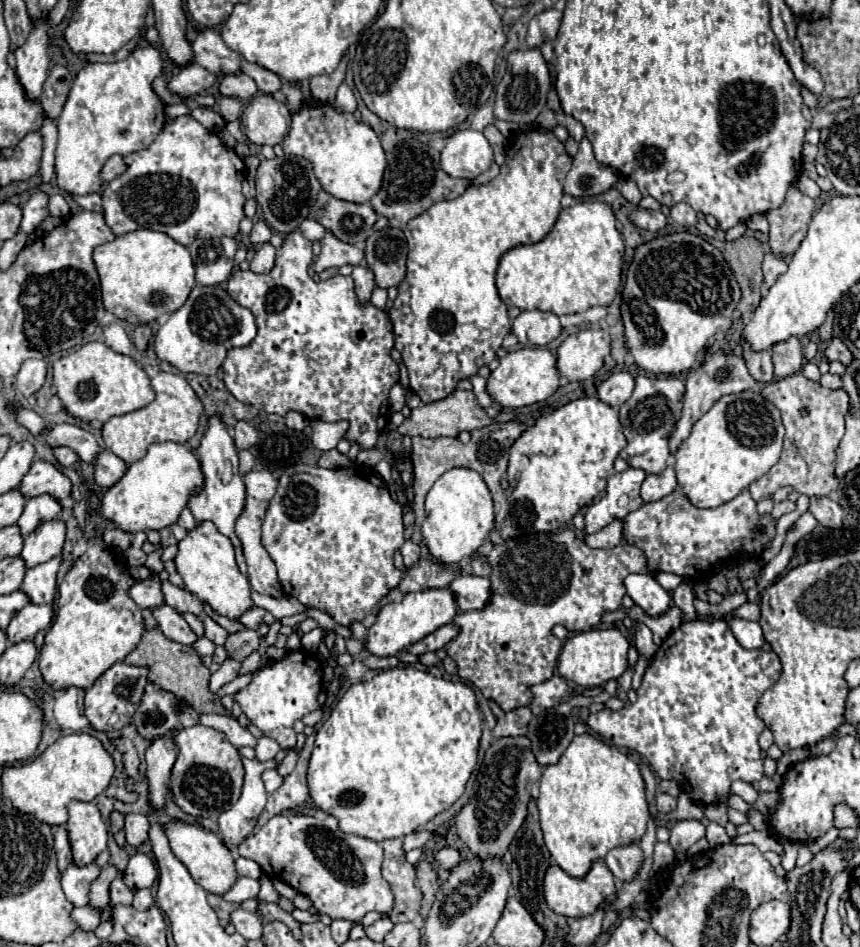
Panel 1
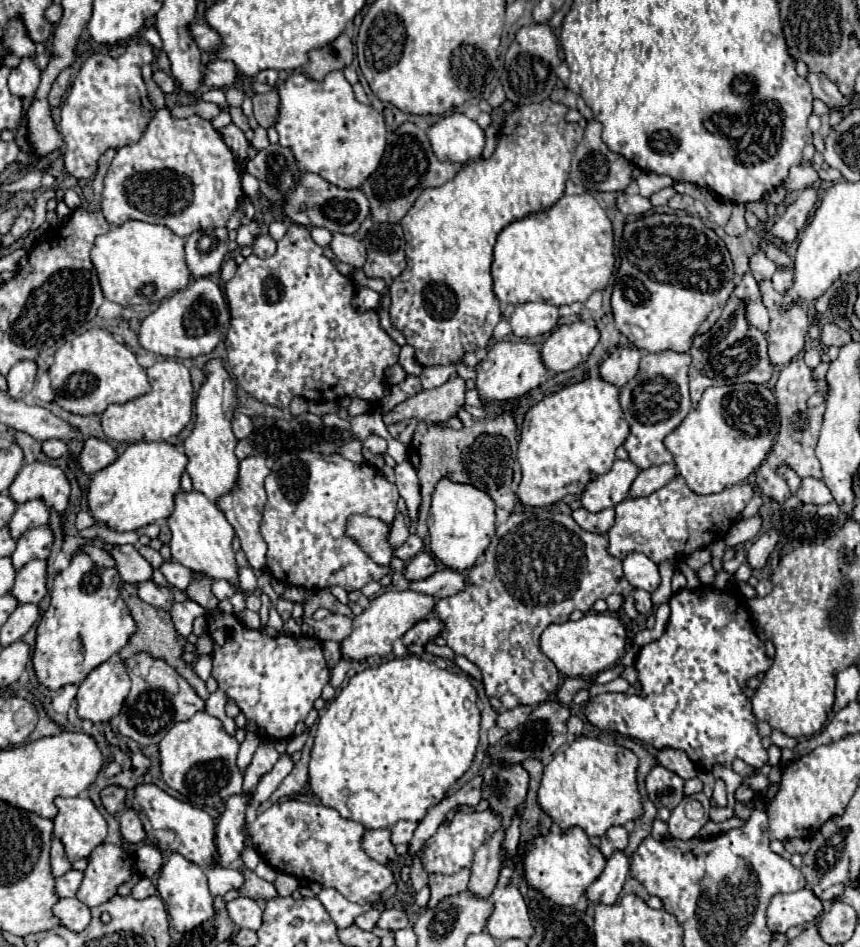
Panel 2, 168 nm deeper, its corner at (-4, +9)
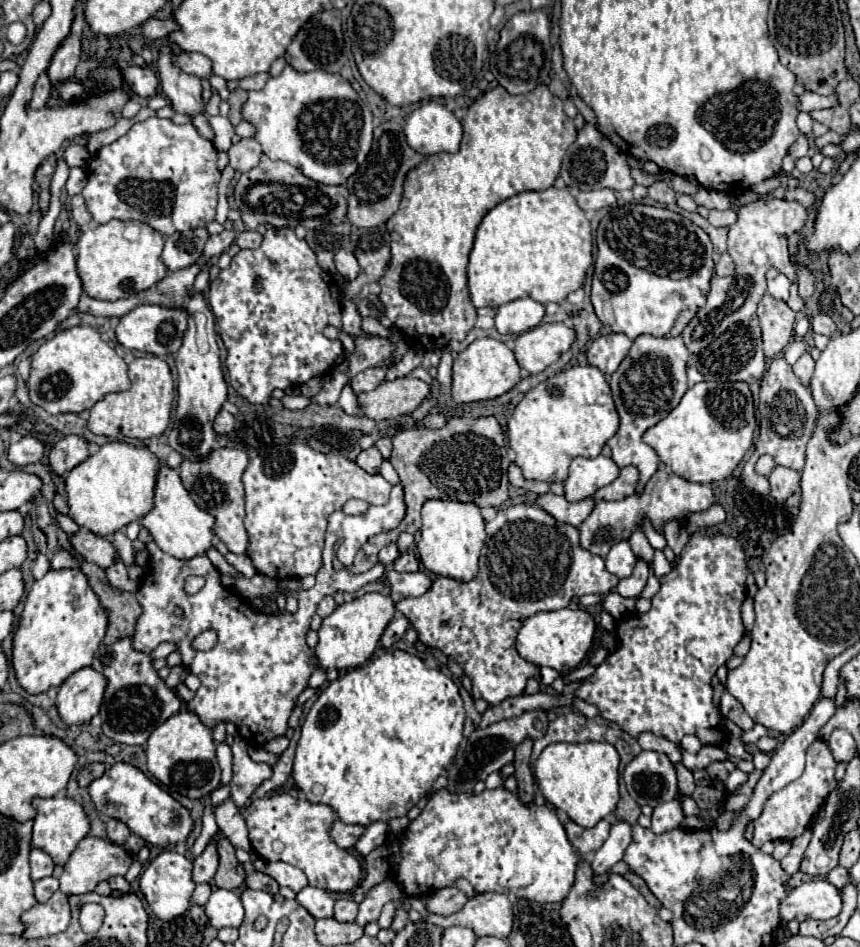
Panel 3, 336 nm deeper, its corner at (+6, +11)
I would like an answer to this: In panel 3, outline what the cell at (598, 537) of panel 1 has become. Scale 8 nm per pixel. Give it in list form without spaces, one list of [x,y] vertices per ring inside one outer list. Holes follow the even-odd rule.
[[[549,491],[545,495],[539,495],[535,499],[535,505],[541,507],[551,517],[555,517],[557,521],[577,527],[593,511],[595,501],[593,499],[583,499],[583,501],[577,501],[577,503],[569,503],[565,497],[559,497],[559,495]]]

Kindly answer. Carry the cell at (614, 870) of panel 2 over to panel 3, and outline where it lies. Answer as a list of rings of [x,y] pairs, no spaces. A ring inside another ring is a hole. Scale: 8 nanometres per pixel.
[[[619,819],[611,825],[609,837],[605,839],[605,843],[595,851],[595,859],[591,863],[593,871],[597,875],[607,873],[617,861],[623,859],[623,853],[627,849],[627,845],[631,843],[631,823]]]

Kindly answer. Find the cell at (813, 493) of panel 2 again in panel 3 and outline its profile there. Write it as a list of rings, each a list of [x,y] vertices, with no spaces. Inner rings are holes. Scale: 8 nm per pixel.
[[[773,467],[769,473],[769,485],[771,495],[777,501],[785,501],[791,493],[799,493],[799,473],[789,467]]]

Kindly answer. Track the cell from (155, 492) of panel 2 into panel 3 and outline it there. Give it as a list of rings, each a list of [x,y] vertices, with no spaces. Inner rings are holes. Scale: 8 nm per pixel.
[[[123,441],[105,443],[97,453],[73,467],[65,479],[67,515],[95,535],[109,537],[131,521],[139,521],[153,507],[153,485],[161,461],[147,451]]]

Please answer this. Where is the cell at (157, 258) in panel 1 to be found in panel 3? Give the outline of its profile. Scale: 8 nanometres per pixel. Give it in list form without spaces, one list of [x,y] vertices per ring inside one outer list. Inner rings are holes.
[[[109,221],[87,229],[79,235],[77,243],[77,273],[83,283],[83,291],[93,299],[115,301],[129,297],[131,293],[145,291],[161,277],[167,269],[161,265],[163,235],[141,221]]]

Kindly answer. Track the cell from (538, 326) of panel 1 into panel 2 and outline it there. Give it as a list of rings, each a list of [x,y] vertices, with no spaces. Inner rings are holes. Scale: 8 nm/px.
[[[543,301],[517,305],[515,313],[509,319],[513,333],[517,337],[527,339],[553,331],[557,327],[557,321],[559,321],[559,309]]]

